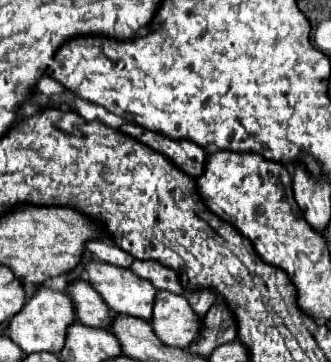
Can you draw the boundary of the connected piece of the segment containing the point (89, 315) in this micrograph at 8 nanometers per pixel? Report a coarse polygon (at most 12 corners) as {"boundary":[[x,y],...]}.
{"boundary":[[86,281],[68,293],[76,317],[88,327],[112,325],[114,313]]}

